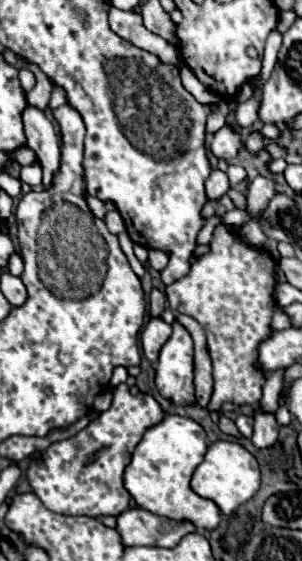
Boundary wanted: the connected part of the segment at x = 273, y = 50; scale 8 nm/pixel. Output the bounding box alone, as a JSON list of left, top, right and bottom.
[249,30,283,84]

